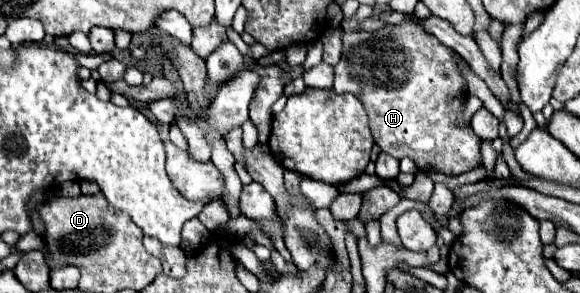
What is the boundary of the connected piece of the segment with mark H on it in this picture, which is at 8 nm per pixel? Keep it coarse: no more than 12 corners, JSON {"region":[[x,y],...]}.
{"region":[[414,22],[344,32],[336,94],[382,152],[480,166],[466,82]]}

